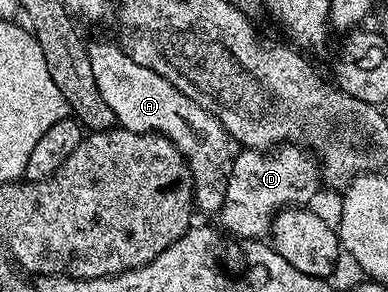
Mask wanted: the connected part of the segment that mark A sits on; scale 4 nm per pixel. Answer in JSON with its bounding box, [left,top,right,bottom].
[88,43,239,214]

